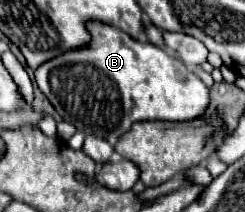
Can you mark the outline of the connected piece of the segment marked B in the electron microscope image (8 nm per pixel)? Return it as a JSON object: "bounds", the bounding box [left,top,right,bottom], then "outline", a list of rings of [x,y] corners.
{"bounds":[34,22,210,146],"outline":[[[88,22],[88,30],[92,34],[90,46],[76,52],[60,54],[58,58],[48,60],[46,64],[34,70],[38,88],[66,122],[72,122],[78,130],[104,138],[114,146],[116,140],[132,126],[132,122],[140,120],[186,122],[200,118],[204,114],[210,102],[208,88],[180,60],[168,56],[164,50],[152,46],[150,42],[136,42],[122,30],[102,22]]]}

